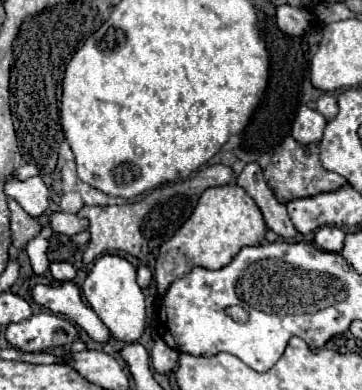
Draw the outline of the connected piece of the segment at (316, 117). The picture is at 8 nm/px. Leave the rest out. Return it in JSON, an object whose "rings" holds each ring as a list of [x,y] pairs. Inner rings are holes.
{"rings":[[[300,106],[296,120],[292,124],[292,138],[300,144],[320,142],[324,128],[326,128],[326,120],[320,112],[310,110],[308,106]]]}

